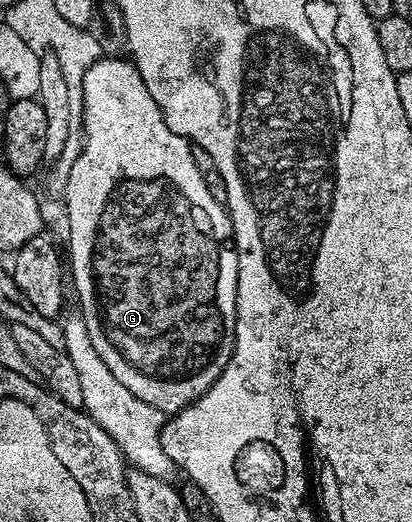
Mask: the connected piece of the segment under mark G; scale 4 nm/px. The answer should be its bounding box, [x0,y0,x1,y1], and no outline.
[65,55,237,415]

